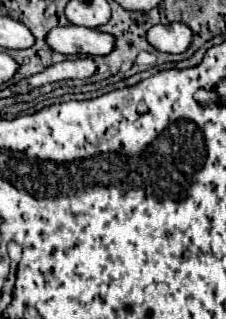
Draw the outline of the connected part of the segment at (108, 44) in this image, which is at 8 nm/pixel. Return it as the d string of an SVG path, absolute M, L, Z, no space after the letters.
M65 25L55 27L51 33L47 33L47 45L51 45L53 51L65 53L65 55L107 55L113 51L115 39L109 33L101 33L97 29L77 27L77 25Z

